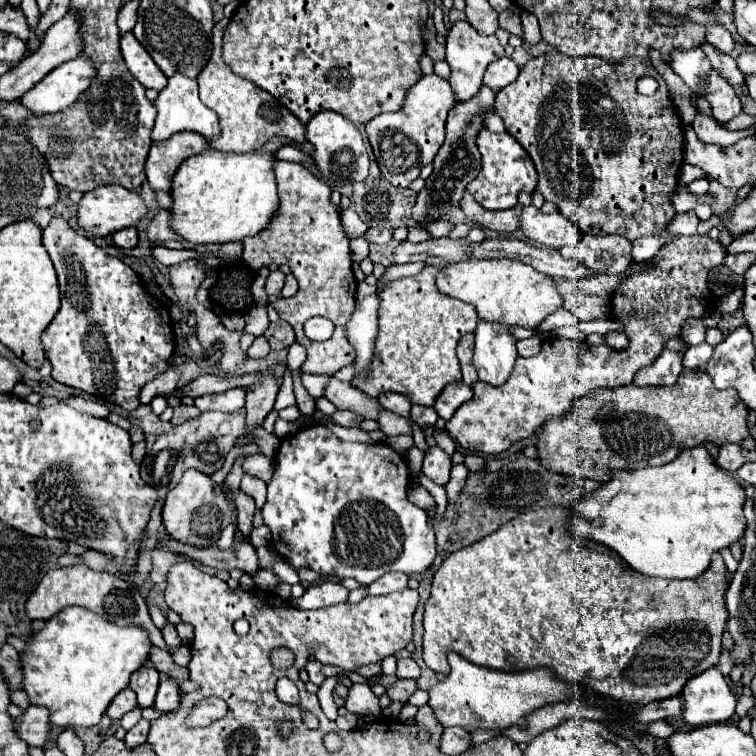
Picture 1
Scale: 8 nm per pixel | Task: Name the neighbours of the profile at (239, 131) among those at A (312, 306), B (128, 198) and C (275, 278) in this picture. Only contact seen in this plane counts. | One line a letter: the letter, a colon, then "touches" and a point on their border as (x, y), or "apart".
A: apart
B: apart
C: apart

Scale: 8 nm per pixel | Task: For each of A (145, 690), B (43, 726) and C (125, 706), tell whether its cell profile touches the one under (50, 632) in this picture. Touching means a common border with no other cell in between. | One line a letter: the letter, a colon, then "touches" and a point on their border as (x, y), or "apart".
A: touches (134, 671)
B: touches (47, 710)
C: touches (114, 697)

